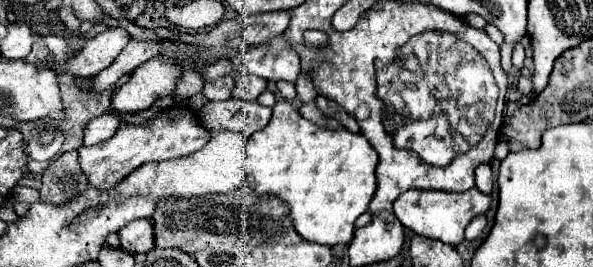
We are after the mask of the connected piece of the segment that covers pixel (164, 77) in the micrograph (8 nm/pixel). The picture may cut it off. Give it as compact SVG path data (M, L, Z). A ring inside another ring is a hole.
M151 58L141 64L123 86L117 88L111 96L111 108L123 114L147 110L157 98L173 92L179 74L181 68L175 66L173 58Z

